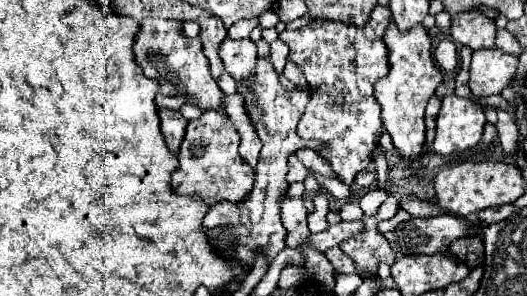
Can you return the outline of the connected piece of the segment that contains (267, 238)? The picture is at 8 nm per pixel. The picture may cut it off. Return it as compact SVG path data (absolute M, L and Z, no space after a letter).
M258 59L256 65L256 81L238 87L238 93L244 97L246 111L252 119L252 125L262 141L262 151L258 165L254 169L254 187L252 193L248 193L248 199L240 201L240 205L232 205L230 201L220 201L214 207L208 209L202 227L208 237L208 243L212 249L226 261L236 261L248 269L252 269L256 257L266 257L272 261L280 251L282 245L286 245L286 229L280 221L280 195L288 189L288 183L284 179L288 167L286 159L296 149L311 148L317 150L323 144L319 140L302 141L296 135L296 125L300 121L300 115L304 113L304 107L310 100L309 91L286 91L278 75L268 59Z

